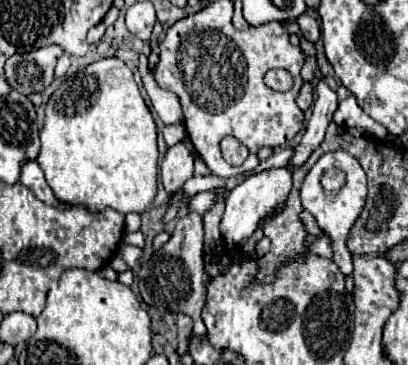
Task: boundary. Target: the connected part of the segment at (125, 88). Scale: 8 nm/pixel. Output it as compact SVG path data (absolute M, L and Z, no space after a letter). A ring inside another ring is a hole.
M109 57L87 65L67 77L47 101L37 163L57 199L71 205L85 205L91 211L111 207L119 213L143 213L157 195L157 159L157 125L139 93L131 69L121 59Z

